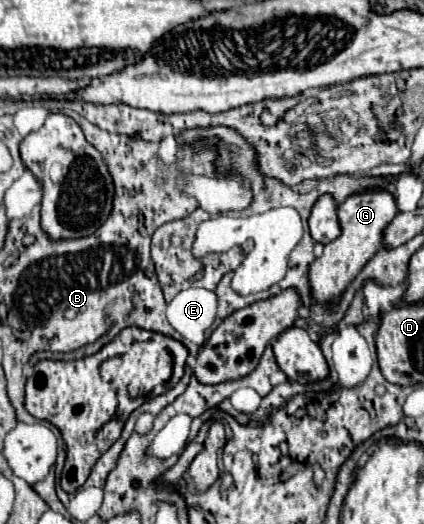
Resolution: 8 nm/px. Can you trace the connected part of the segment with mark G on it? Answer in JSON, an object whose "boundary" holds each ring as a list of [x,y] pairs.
{"boundary":[[[368,190],[360,194],[352,194],[338,206],[338,218],[342,226],[342,234],[328,242],[324,254],[316,258],[310,266],[310,286],[314,300],[318,302],[336,302],[346,286],[356,278],[356,274],[366,266],[366,262],[382,248],[384,230],[398,214],[398,206],[394,196],[388,190]]]}

